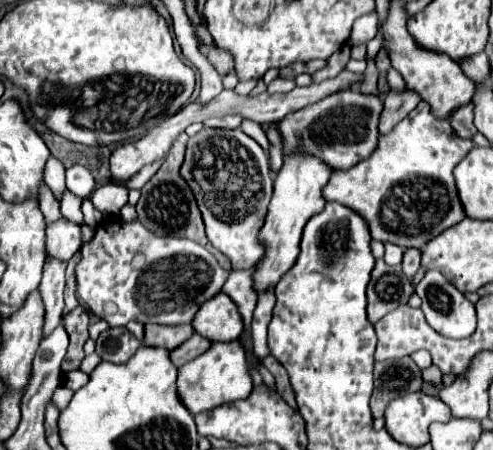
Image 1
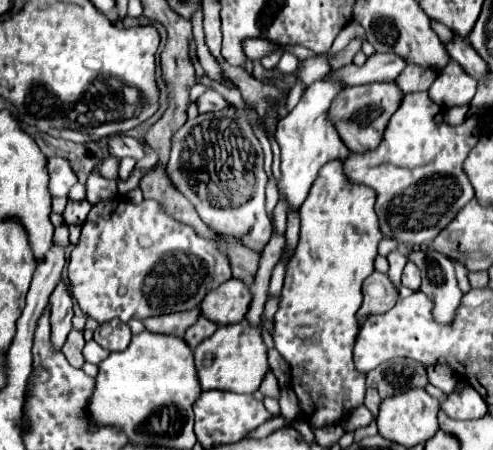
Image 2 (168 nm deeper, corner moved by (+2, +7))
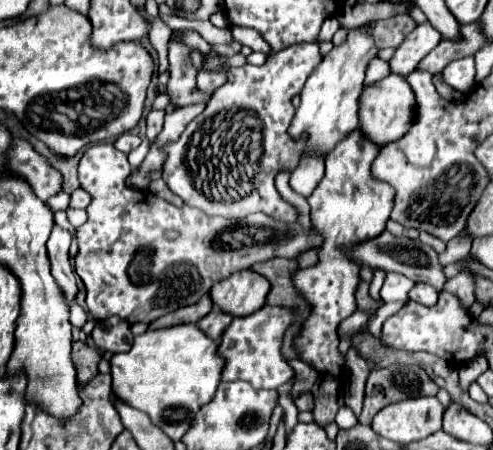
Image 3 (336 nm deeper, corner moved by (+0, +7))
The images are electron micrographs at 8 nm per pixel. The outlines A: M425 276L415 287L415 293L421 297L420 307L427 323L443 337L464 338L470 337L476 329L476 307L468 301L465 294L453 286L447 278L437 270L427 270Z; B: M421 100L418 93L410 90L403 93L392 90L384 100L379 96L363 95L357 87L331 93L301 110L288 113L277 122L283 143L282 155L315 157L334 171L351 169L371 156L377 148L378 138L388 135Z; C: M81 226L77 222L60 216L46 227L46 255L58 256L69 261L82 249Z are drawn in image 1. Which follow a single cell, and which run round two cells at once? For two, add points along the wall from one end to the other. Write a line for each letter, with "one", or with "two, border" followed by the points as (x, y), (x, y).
A: one
B: two, border (382, 100), (377, 124), (380, 135)
C: one

